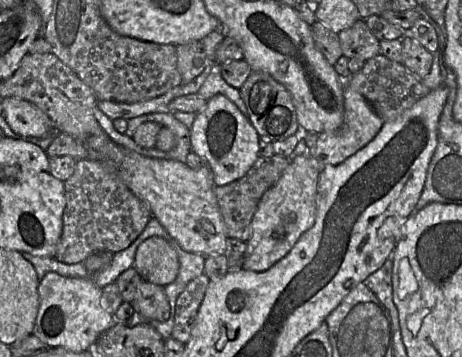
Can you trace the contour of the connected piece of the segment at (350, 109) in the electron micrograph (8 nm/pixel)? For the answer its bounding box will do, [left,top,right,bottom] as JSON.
[306,84,384,168]

